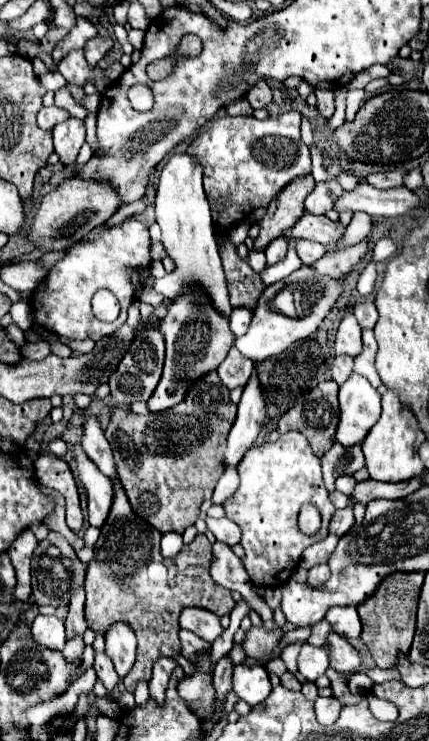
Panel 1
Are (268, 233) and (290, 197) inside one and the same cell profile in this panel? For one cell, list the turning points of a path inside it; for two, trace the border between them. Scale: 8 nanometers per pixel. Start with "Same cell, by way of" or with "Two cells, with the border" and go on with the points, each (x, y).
Same cell, by way of (278, 216)

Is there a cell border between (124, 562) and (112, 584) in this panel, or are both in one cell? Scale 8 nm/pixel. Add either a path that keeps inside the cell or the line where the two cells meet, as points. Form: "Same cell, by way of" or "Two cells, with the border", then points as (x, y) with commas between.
Same cell, by way of (123, 570)

